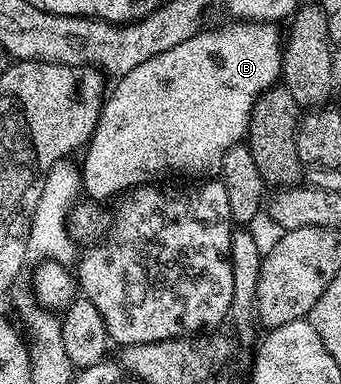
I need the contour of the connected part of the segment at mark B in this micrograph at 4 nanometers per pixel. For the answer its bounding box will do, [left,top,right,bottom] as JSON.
[81,22,284,202]

